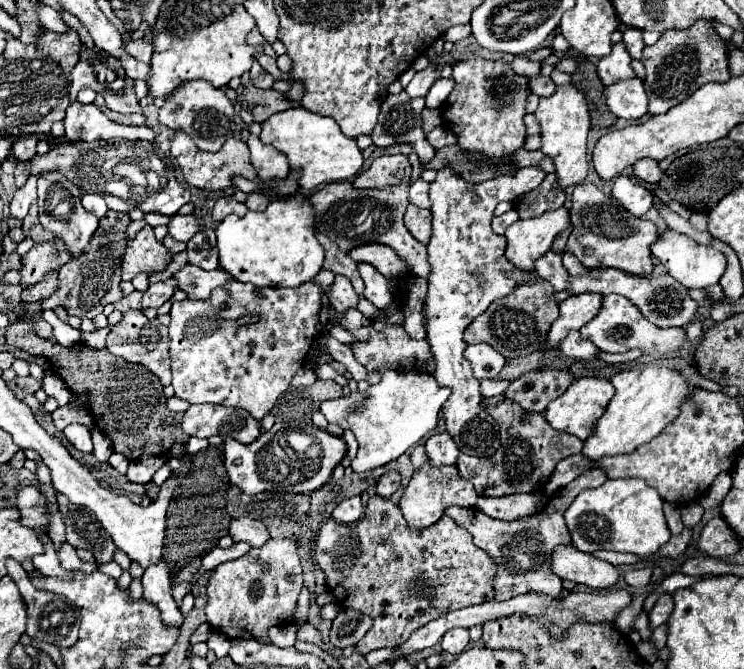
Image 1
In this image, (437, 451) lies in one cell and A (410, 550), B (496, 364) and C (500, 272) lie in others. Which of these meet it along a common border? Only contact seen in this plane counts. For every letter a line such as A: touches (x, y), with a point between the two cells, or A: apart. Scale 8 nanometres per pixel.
A: apart
B: apart
C: touches (453, 440)

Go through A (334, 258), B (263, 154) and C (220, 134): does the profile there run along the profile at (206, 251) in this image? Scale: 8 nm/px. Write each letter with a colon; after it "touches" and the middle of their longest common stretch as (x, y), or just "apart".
A: apart
B: apart
C: apart

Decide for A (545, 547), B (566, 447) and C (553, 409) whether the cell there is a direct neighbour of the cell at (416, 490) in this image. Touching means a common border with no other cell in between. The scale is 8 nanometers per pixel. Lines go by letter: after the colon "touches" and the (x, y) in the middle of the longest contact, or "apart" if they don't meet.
A: touches (459, 506)
B: touches (467, 480)
C: apart

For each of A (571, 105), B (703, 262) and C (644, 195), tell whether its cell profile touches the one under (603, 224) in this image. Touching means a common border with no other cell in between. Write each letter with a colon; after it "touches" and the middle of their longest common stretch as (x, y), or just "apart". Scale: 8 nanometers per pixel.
A: touches (577, 185)
B: touches (652, 244)
C: touches (624, 207)

